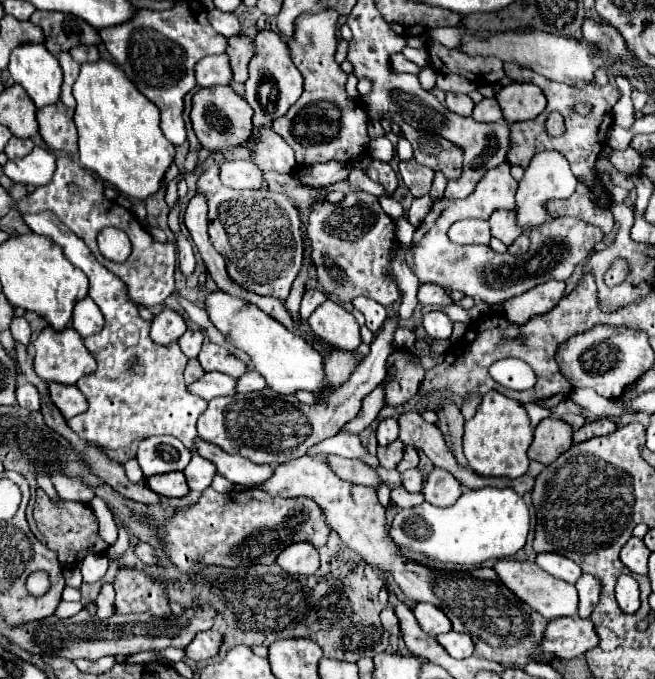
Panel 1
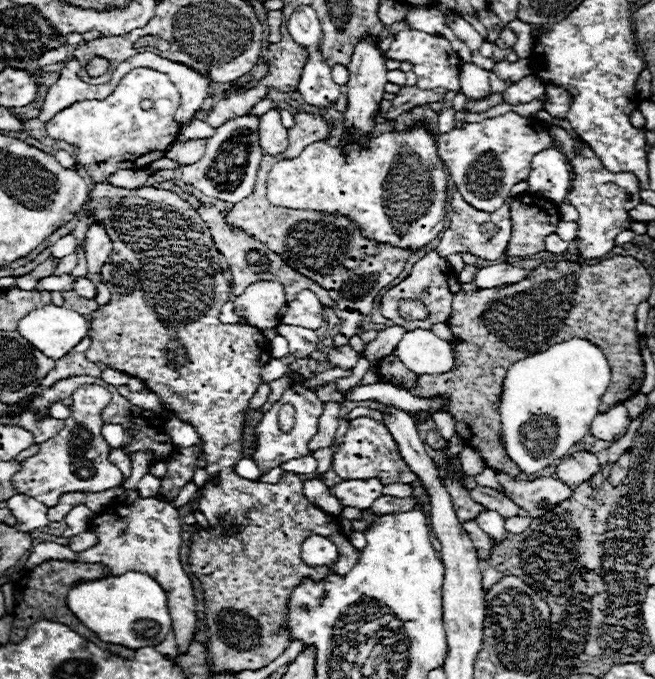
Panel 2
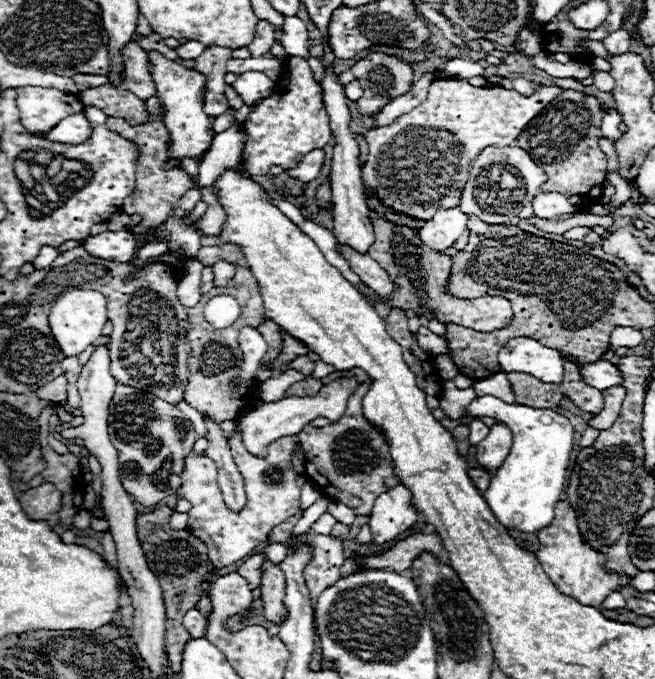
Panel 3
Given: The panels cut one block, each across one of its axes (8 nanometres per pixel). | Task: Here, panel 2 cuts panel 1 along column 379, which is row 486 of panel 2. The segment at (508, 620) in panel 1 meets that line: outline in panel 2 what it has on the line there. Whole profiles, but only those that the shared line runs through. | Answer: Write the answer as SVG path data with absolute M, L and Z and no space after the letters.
M498 472L496 478L504 488L504 494L510 496L510 500L524 508L532 518L540 516L548 506L554 506L572 494L572 488L558 478L536 476L532 480L518 480L504 472Z

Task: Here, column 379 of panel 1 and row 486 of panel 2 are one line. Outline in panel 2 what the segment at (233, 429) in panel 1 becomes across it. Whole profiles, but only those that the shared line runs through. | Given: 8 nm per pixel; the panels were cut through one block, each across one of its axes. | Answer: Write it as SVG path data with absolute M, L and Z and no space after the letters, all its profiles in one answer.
M380 478L344 480L342 484L332 486L332 492L344 506L356 506L360 510L370 508L376 496L382 496L382 490L384 490L384 484L380 482Z

